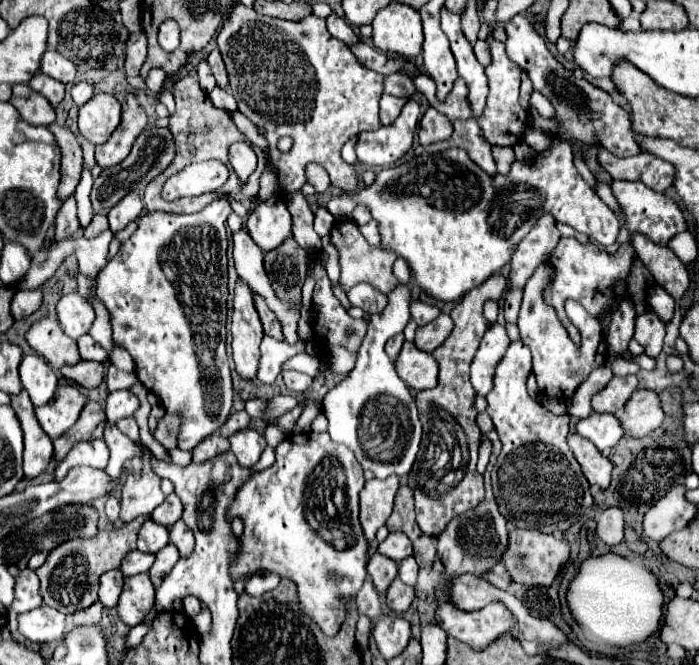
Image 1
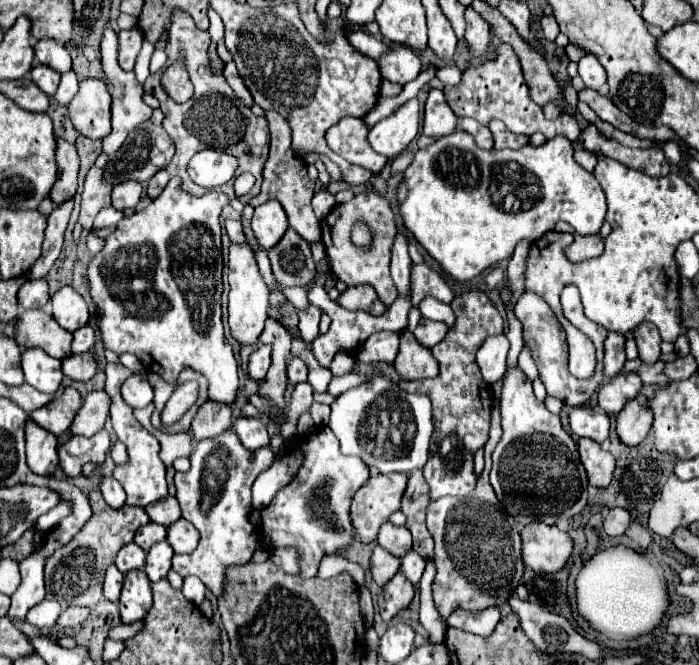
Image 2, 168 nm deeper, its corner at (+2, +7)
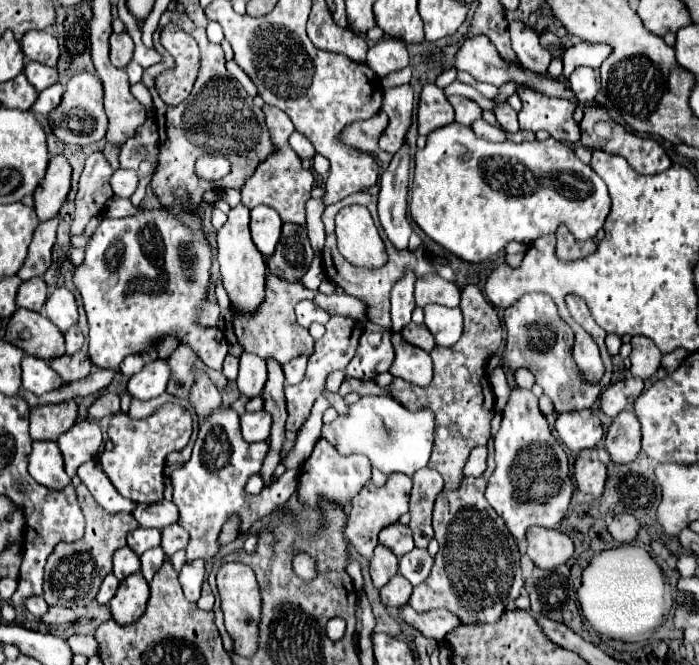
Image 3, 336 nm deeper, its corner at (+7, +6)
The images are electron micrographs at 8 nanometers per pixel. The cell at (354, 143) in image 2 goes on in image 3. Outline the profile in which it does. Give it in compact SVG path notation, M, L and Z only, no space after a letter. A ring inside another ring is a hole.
M379 112L379 114L373 116L371 120L355 122L355 124L351 124L351 126L347 126L345 132L343 132L343 136L341 136L341 140L343 140L345 144L349 144L349 146L355 146L355 148L359 148L359 150L363 150L363 152L373 154L373 156L379 158L381 162L389 163L393 155L377 148L377 140L379 140L379 136L383 134L383 130L385 130L387 124L389 124L387 114L385 114L385 112Z

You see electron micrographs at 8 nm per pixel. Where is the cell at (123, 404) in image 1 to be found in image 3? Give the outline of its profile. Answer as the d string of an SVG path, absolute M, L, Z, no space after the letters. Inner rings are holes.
M157 358L153 362L145 364L141 372L131 376L127 390L133 398L151 400L165 392L169 378L171 378L171 368L167 364L167 358Z

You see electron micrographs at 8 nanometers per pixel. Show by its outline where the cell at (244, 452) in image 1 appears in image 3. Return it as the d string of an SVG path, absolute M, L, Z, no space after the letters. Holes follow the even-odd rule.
M259 410L259 412L245 412L241 416L241 430L243 430L243 438L247 442L263 442L269 438L269 430L271 430L271 414L267 410Z

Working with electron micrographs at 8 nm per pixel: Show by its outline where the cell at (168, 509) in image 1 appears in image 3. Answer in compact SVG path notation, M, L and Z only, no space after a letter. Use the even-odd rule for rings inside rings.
M161 500L157 504L137 504L135 510L133 510L133 516L143 528L163 530L163 528L177 522L179 510L177 510L177 506L173 502Z

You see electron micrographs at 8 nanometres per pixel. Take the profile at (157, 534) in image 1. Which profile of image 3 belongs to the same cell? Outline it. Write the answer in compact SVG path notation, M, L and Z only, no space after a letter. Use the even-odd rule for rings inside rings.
M137 528L127 538L127 546L135 554L143 554L145 550L155 548L155 546L159 546L159 542L161 542L161 532L153 530L153 528Z

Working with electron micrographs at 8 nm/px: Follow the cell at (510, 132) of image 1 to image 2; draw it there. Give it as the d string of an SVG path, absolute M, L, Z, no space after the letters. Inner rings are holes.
M500 43L496 47L496 51L498 51L498 57L488 59L476 67L468 67L466 71L462 71L462 81L458 85L444 87L446 101L448 101L450 109L456 113L456 117L472 117L482 125L488 125L492 119L500 119L508 127L508 131L518 133L518 135L532 135L532 133L540 131L546 139L564 135L570 141L576 141L580 135L580 127L570 113L564 113L562 117L548 121L542 115L542 107L538 107L528 97L528 87L524 85L520 61L518 61L514 49L506 43Z

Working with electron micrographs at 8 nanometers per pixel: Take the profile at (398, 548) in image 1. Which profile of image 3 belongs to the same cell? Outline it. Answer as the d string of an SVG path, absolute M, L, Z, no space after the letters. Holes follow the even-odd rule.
M399 522L383 528L383 530L379 532L379 542L381 542L383 546L391 548L397 558L401 558L403 554L407 554L407 552L411 552L411 550L415 548L409 526L403 526L403 524L399 524Z

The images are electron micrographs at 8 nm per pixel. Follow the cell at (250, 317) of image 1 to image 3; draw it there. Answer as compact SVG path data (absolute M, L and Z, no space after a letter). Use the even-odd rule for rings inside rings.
M237 204L229 210L229 220L217 232L217 250L219 250L219 264L225 290L229 294L231 306L243 310L255 310L265 298L265 272L267 266L263 262L261 252L255 248L251 234L249 234L249 208Z

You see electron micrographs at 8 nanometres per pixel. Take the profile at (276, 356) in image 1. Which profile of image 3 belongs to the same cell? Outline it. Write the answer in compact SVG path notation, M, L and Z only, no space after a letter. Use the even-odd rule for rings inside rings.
M241 354L241 364L239 364L239 376L237 376L237 388L243 396L255 398L261 394L263 386L267 382L267 366L261 358L255 354Z

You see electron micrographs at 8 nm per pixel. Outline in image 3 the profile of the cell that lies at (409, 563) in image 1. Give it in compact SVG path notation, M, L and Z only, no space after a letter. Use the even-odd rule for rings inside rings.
M413 548L403 558L399 558L399 572L413 586L425 582L431 568L433 568L433 556L427 552L427 548Z

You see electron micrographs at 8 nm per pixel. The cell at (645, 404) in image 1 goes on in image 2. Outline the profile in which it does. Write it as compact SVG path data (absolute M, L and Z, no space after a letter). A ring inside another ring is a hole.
M638 395L634 401L628 401L618 413L616 431L626 445L638 445L644 441L652 425L652 413L648 407L648 397Z

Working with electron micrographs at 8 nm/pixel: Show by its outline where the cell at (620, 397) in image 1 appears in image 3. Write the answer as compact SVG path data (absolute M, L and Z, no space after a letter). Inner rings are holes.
M627 376L625 380L619 380L611 384L603 394L601 394L601 410L615 418L619 412L625 408L631 408L635 398L643 392L643 380Z

